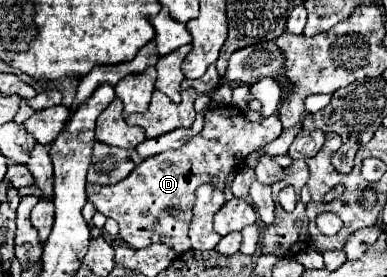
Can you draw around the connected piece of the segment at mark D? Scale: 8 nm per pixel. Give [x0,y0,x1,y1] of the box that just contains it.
[86,107,282,255]

